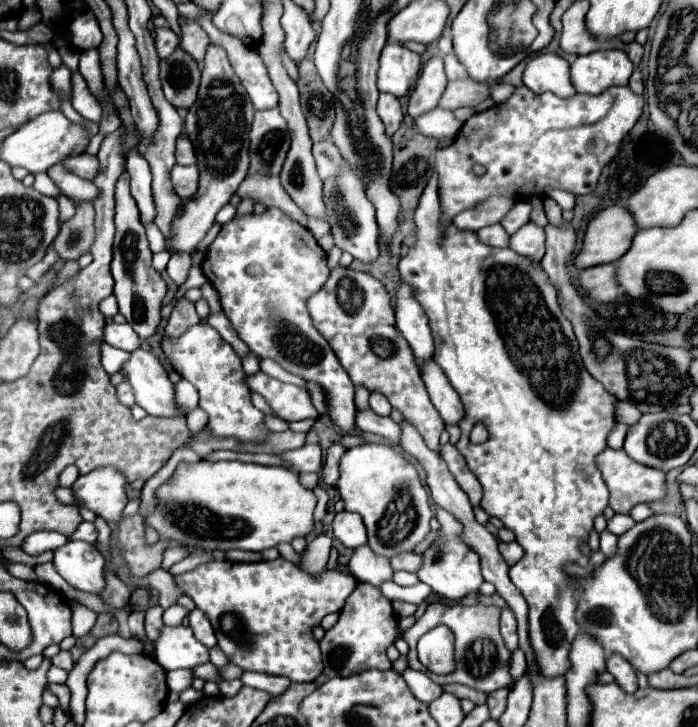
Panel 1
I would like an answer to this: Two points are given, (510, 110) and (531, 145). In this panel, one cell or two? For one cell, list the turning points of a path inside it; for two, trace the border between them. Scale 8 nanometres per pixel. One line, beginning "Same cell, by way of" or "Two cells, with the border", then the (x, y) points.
Same cell, by way of (525, 125)

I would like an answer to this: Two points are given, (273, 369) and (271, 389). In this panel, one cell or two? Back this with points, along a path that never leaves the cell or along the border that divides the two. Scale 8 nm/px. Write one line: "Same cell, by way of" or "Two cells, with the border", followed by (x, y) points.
Two cells, with the border (260, 371), (265, 372), (271, 378), (275, 378), (275, 380), (279, 380), (279, 382), (290, 383), (307, 390)

